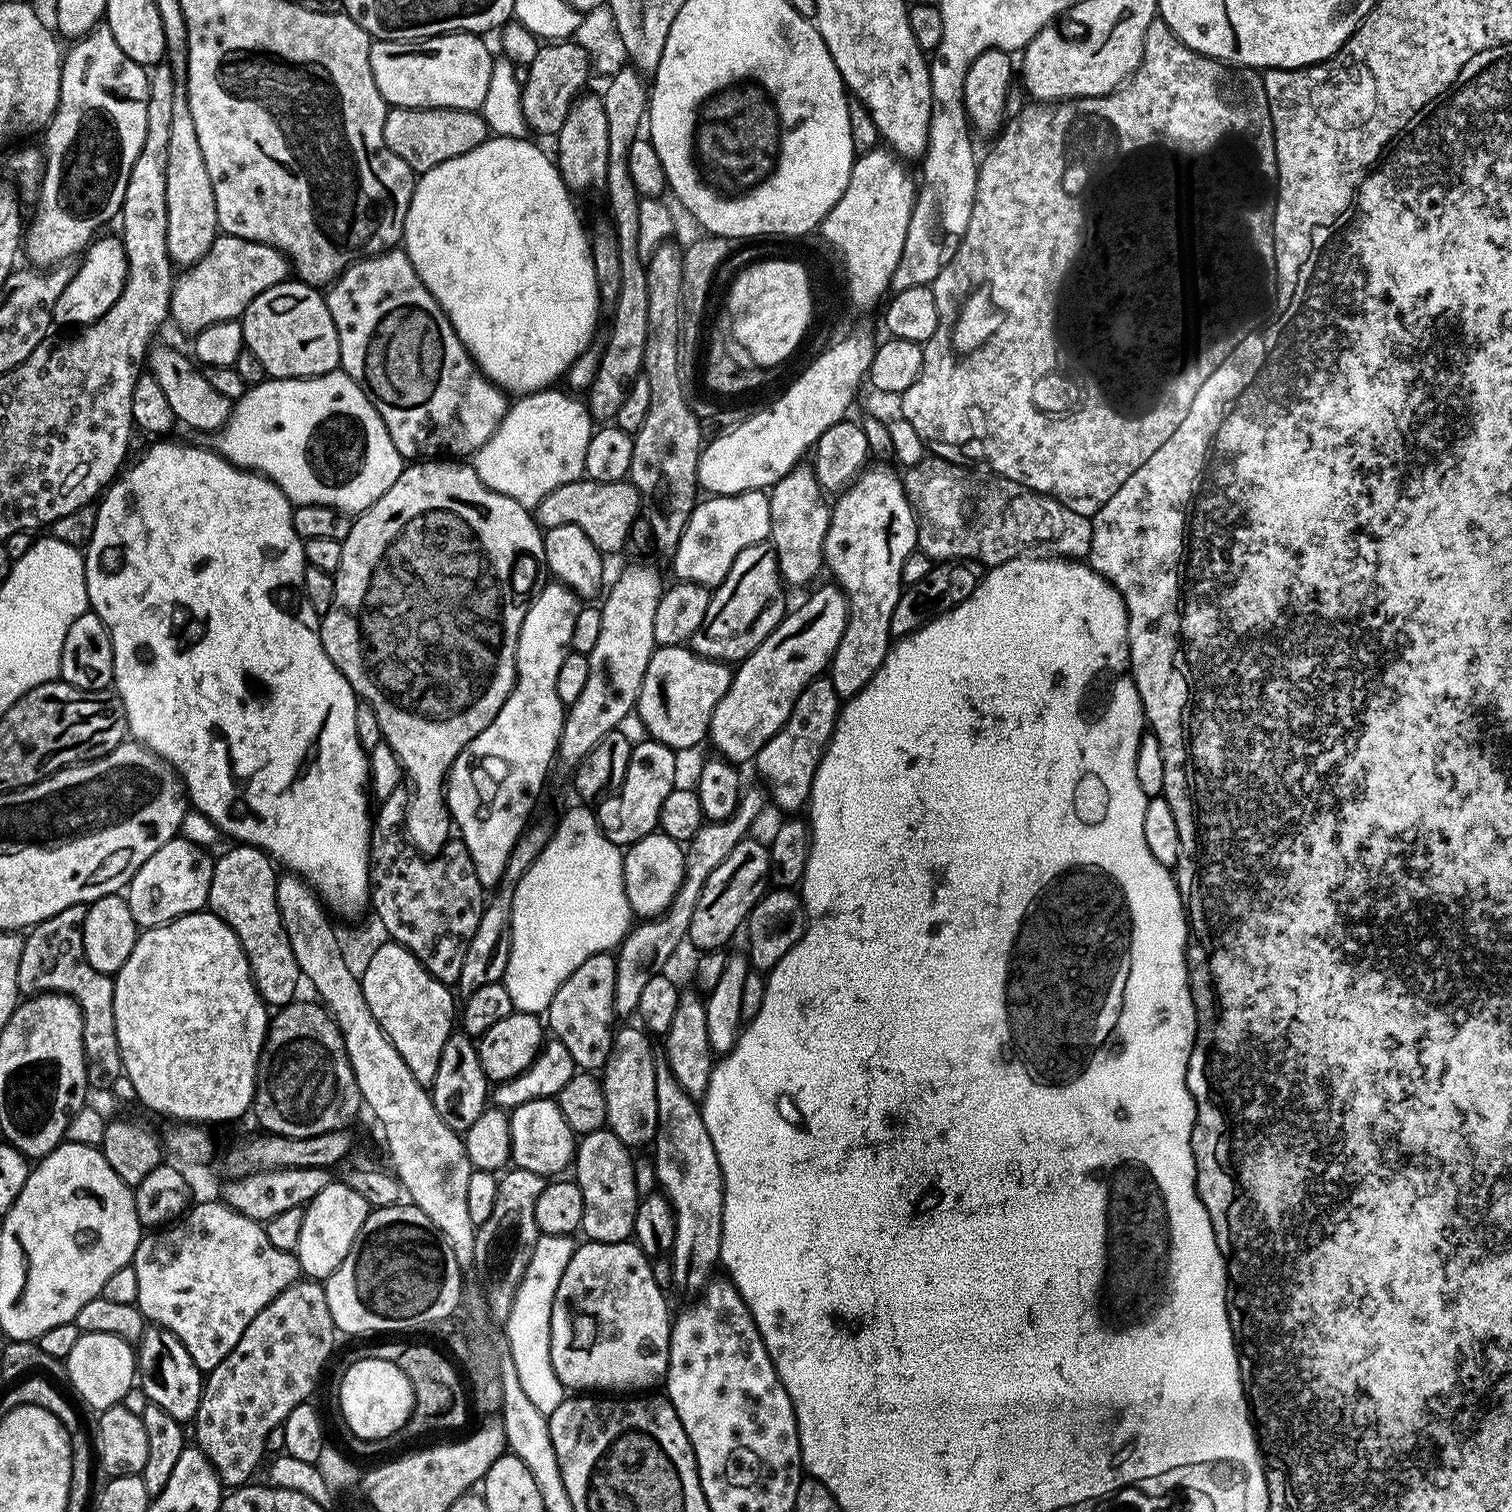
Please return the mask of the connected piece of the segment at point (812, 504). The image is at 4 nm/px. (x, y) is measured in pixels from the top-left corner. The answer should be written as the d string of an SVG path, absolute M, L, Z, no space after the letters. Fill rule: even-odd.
M799 464L778 481L769 493L771 506L770 540L776 551L781 581L785 585L802 586L823 567L824 540L831 520L830 510L816 480L815 469Z

